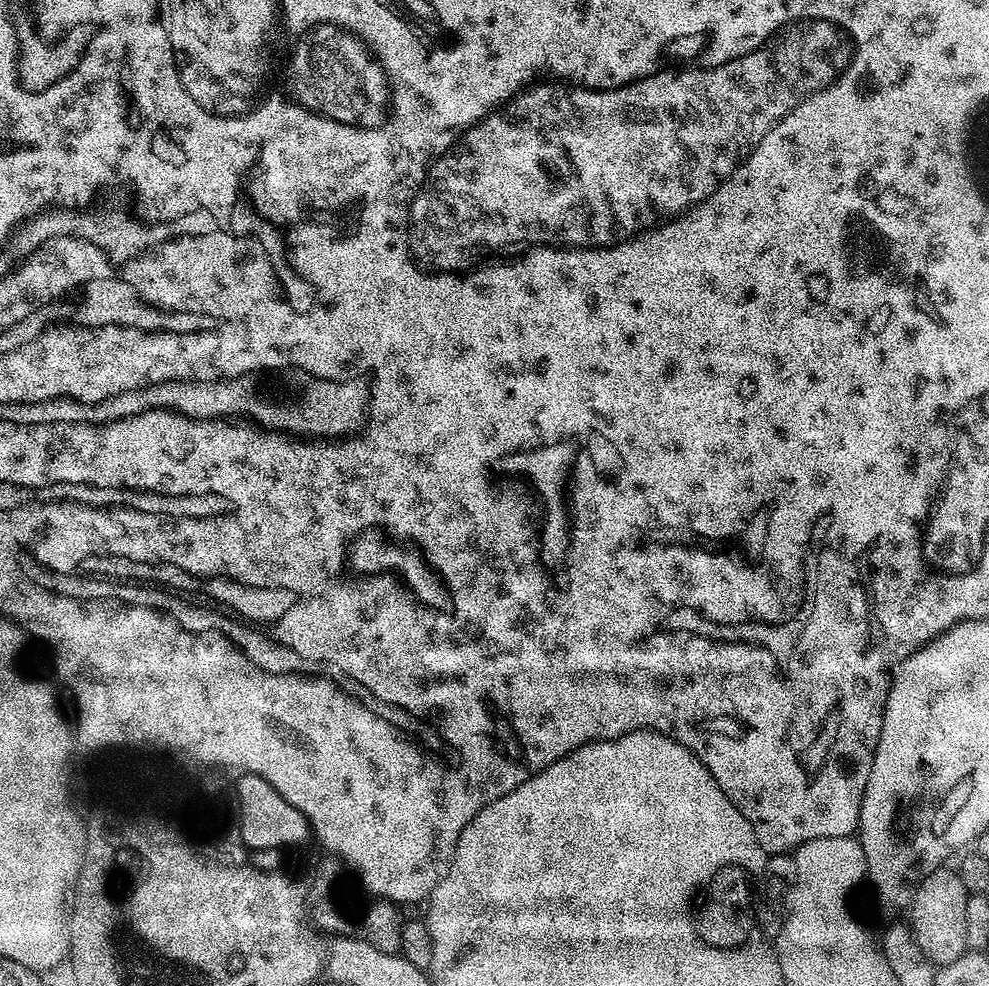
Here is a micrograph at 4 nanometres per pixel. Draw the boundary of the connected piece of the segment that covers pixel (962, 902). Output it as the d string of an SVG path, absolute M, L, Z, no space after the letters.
M945 866L930 873L918 886L910 901L910 927L914 934L914 942L918 942L922 954L926 954L933 966L954 962L954 958L958 958L968 948L964 919L970 893L966 886L962 886L959 871L952 869L951 872L950 868Z

